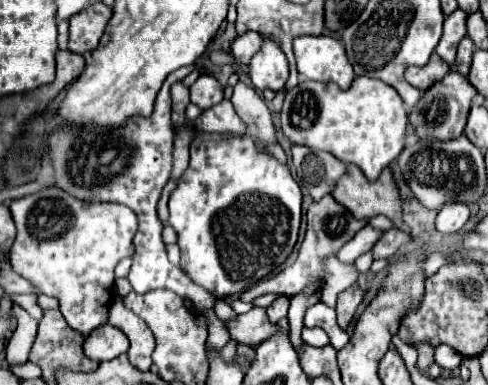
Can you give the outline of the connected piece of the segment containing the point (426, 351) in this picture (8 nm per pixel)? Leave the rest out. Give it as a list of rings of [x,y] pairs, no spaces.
[[[416,343],[414,347],[418,351],[418,367],[428,369],[434,363],[434,347],[428,343]]]

